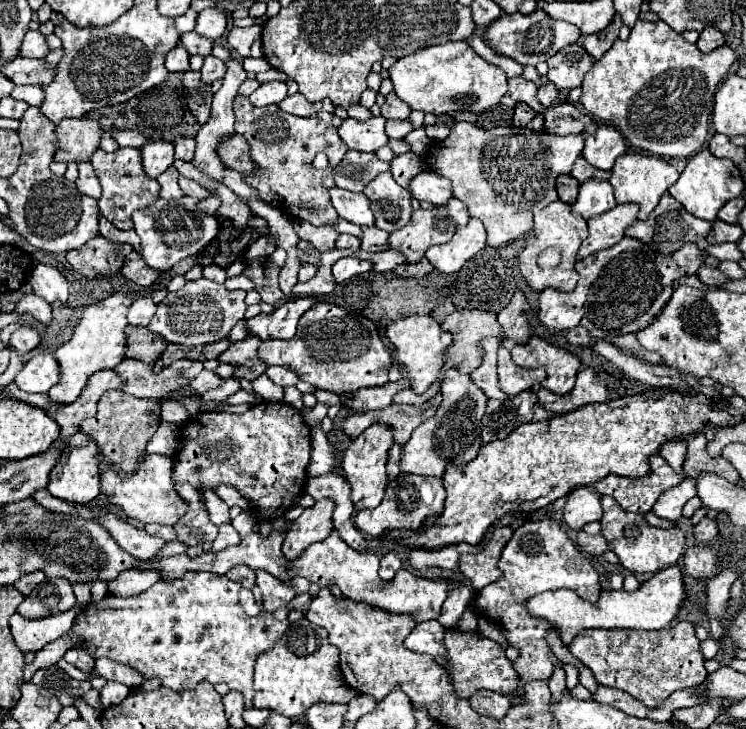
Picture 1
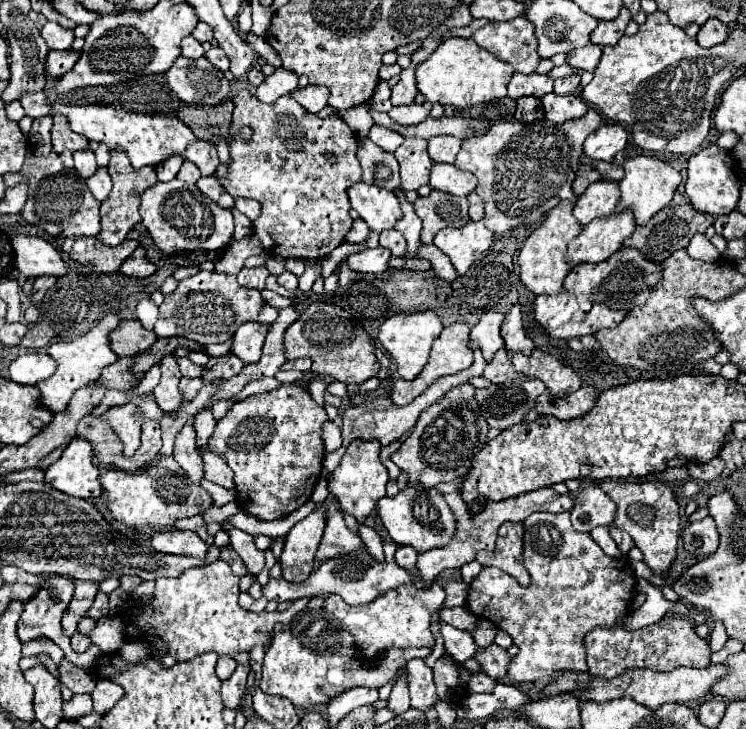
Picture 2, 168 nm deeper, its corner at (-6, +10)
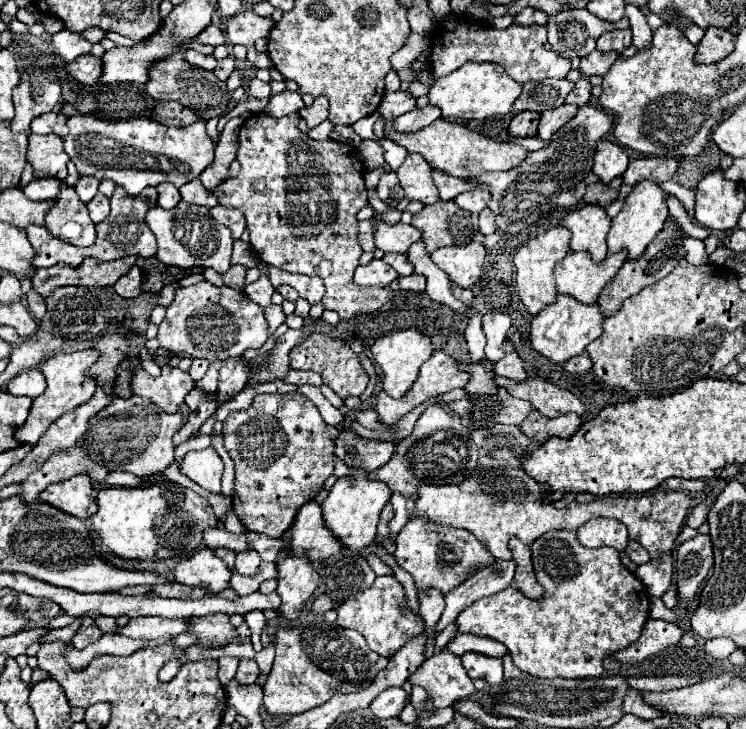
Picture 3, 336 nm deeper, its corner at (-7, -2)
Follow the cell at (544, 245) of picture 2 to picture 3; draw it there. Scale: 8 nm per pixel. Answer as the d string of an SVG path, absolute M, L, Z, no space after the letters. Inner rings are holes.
M563 226L551 228L545 234L529 240L525 246L521 246L513 258L515 266L515 282L517 282L517 292L521 302L527 306L529 314L537 316L547 304L551 304L557 298L557 288L555 288L555 264L563 260L569 254L569 238L571 232L567 232Z

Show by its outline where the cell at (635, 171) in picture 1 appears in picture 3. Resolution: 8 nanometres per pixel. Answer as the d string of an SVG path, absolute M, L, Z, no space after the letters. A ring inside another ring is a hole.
M641 180L633 186L633 190L629 192L629 196L625 198L625 204L621 208L621 212L613 218L611 222L611 230L607 234L607 246L609 246L609 254L619 252L621 248L625 248L629 252L629 258L637 258L643 254L643 250L647 248L647 244L661 232L667 216L669 216L669 208L667 208L667 192L655 184L653 180Z

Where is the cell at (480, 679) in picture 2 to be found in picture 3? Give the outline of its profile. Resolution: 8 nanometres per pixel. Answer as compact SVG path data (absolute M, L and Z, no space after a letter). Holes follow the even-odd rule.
M437 652L421 664L421 668L409 676L413 686L421 686L429 692L433 708L447 708L461 698L475 694L473 680L461 668L459 656L451 652Z

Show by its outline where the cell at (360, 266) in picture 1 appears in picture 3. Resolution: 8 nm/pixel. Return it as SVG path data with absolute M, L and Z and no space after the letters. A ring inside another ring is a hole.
M371 260L367 266L355 270L353 282L359 286L389 286L399 274L383 260Z

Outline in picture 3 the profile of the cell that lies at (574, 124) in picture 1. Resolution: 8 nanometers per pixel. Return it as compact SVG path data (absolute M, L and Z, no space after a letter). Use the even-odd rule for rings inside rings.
M563 104L555 110L545 110L541 114L541 122L539 122L539 138L549 140L549 136L553 132L557 132L563 124L567 124L571 118L575 118L577 112L579 112L579 106L575 106L575 104Z

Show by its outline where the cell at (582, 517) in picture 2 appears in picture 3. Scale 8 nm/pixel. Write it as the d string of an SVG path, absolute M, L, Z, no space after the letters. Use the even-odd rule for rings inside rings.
M591 518L581 528L577 528L577 538L587 548L611 546L615 550L625 550L627 528L615 518Z

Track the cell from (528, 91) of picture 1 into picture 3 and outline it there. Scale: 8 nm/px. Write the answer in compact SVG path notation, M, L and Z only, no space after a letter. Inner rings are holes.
M541 80L541 82L525 82L521 96L515 100L513 108L517 112L545 112L557 108L565 102L565 96L573 90L573 82L567 80Z

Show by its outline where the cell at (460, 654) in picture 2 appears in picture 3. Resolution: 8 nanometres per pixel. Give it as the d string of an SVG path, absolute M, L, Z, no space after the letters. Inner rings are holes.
M465 652L461 656L461 662L471 678L485 678L489 684L501 684L503 682L501 658L489 658L489 656L483 656L477 652Z

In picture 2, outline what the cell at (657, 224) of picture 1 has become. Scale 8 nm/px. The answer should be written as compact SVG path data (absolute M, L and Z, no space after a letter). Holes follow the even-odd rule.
M676 192L674 198L672 198L672 202L670 202L666 208L662 208L656 216L652 216L652 220L650 220L648 224L636 226L634 234L624 242L624 248L626 248L626 246L628 246L628 248L636 248L636 250L640 250L648 260L652 260L652 262L662 262L662 260L666 260L672 252L676 252L676 250L680 250L680 248L686 248L686 246L690 244L692 236L694 236L696 232L706 232L706 228L708 228L712 222L714 222L714 218L712 218L710 214L704 214L704 212L694 210L694 208L686 202L686 198L684 198L680 192Z

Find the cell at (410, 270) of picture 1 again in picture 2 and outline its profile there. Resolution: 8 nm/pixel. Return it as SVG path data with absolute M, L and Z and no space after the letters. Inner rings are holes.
M390 258L390 268L400 270L430 270L430 262L424 258Z

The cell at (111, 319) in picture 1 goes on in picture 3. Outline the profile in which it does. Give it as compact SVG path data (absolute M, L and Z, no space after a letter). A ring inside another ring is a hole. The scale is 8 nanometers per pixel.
M81 350L81 352L73 352L73 354L55 354L43 362L41 372L47 378L47 390L33 400L27 422L17 430L19 442L35 444L43 436L43 432L53 424L53 420L61 418L65 412L73 410L75 406L85 404L95 394L97 380L93 376L89 376L89 368L97 362L97 358L99 358L97 354L99 354L97 350Z

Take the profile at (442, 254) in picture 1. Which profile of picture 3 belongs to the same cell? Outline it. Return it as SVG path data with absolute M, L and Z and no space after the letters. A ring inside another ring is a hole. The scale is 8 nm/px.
M471 242L467 246L439 248L431 254L431 260L449 274L449 278L461 288L469 288L477 282L485 262L485 246L481 242Z

